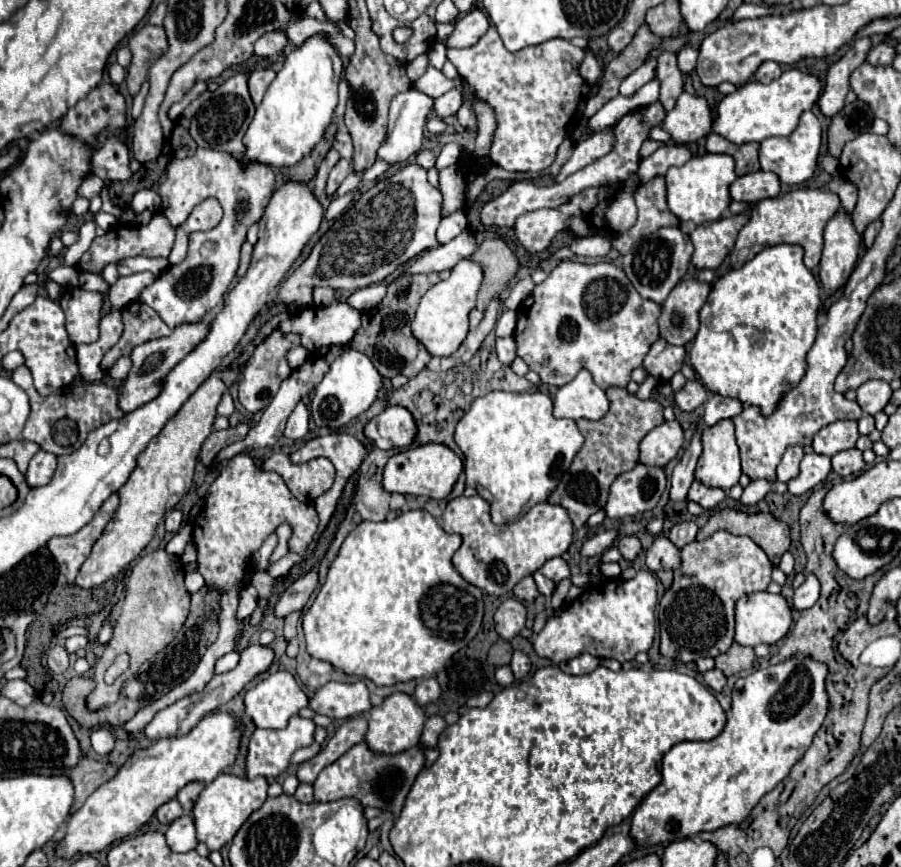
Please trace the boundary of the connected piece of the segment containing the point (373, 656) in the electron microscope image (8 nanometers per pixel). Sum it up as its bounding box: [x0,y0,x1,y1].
[303,509,483,687]

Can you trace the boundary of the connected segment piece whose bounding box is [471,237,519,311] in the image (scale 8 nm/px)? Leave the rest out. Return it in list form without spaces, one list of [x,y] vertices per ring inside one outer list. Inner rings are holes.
[[[499,237],[485,239],[479,245],[479,249],[471,255],[471,259],[483,267],[483,281],[475,303],[475,307],[483,311],[493,297],[505,291],[507,283],[513,279],[513,275],[519,269],[519,261],[505,245],[505,241]]]

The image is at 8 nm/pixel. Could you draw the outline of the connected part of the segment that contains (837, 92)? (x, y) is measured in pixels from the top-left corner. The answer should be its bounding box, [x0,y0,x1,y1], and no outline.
[817,39,871,117]

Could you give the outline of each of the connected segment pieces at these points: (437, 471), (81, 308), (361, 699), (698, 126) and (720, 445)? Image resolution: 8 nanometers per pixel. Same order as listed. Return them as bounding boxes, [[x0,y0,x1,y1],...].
[[383,443,463,499],[59,287,103,345],[309,681,371,719],[661,93,711,145],[695,419,741,491]]

